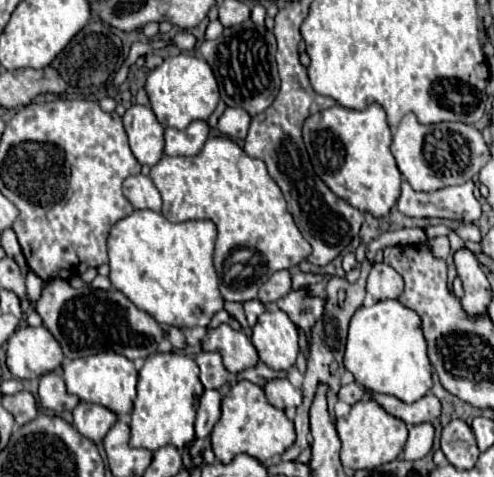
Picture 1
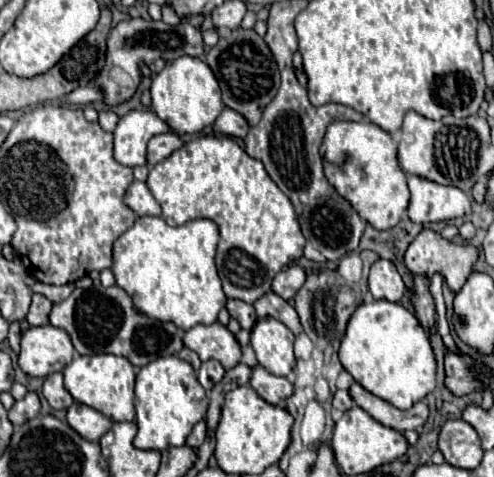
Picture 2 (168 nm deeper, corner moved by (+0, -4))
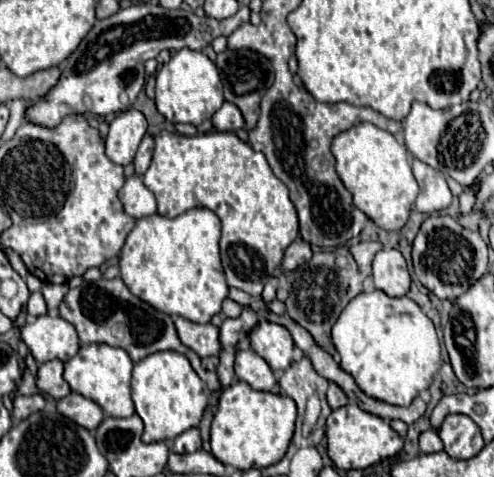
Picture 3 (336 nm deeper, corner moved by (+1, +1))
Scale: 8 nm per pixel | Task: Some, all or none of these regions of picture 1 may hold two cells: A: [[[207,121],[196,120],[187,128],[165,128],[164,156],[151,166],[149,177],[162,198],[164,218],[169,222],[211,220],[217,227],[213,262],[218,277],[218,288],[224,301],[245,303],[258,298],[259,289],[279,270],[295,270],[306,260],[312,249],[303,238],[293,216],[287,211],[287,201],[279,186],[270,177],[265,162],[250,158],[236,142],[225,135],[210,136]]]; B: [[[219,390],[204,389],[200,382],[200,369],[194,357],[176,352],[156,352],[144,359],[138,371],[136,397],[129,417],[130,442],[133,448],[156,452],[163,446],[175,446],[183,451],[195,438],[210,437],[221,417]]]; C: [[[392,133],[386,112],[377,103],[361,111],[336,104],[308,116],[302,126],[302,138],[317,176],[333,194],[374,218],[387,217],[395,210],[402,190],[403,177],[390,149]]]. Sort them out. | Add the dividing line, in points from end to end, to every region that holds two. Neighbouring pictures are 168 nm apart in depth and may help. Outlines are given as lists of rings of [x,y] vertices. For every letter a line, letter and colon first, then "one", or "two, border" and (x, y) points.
A: two, border (208, 136), (200, 149), (193, 155), (164, 155)
B: two, border (204, 389), (199, 398), (193, 424), (196, 436)
C: one

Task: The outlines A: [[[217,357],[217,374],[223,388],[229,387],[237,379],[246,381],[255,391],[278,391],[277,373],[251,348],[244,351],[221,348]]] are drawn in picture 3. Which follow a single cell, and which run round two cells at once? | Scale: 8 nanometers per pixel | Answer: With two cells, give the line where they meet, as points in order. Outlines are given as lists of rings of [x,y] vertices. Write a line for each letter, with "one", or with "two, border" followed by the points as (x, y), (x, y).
A: two, border (235, 350), (233, 372), (236, 378)

